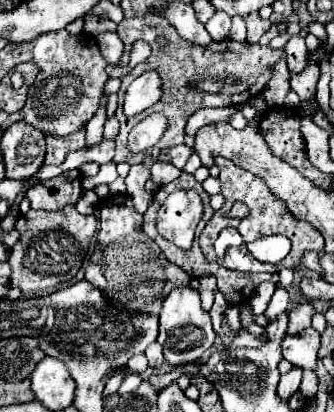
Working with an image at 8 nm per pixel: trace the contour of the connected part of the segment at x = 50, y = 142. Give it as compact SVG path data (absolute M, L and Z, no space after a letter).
M85 128L83 130L77 130L75 134L69 134L69 136L53 136L53 138L47 138L47 156L45 156L45 164L63 164L65 156L71 152L71 150L77 150L77 148L83 148L85 146Z

